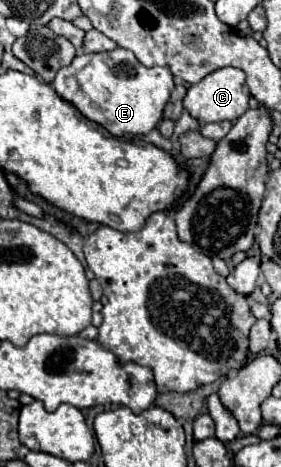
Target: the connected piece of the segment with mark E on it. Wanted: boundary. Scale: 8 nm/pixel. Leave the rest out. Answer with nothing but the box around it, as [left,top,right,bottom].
[52,49,174,137]

